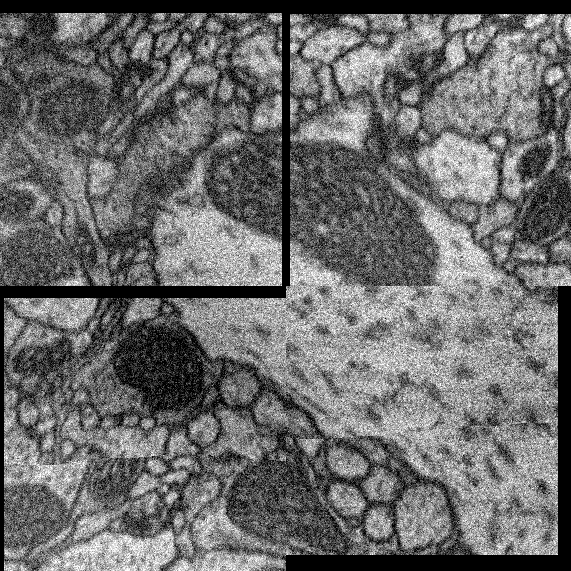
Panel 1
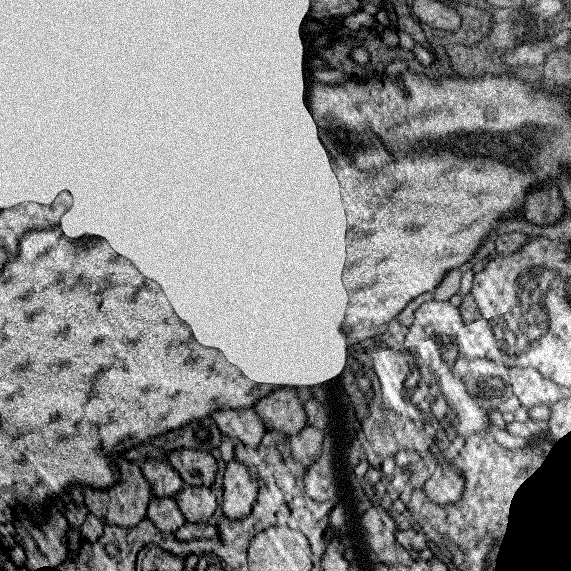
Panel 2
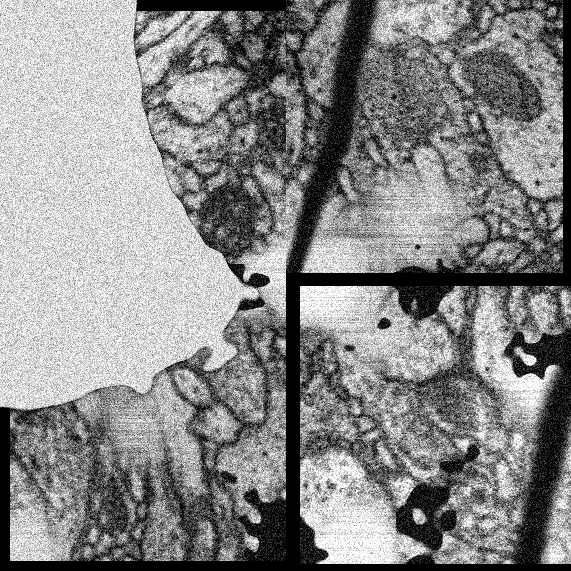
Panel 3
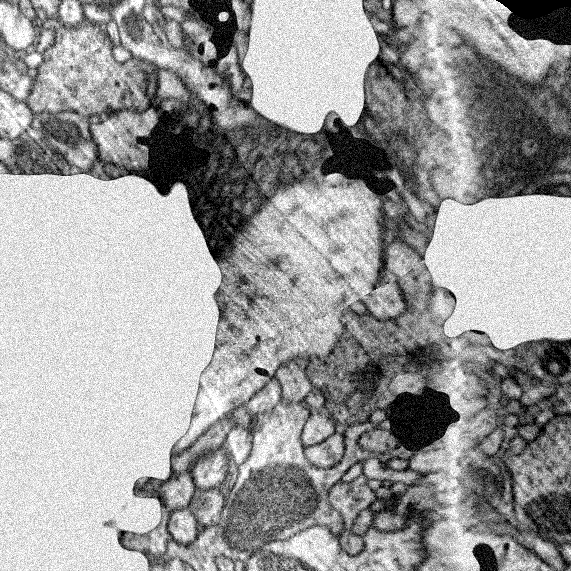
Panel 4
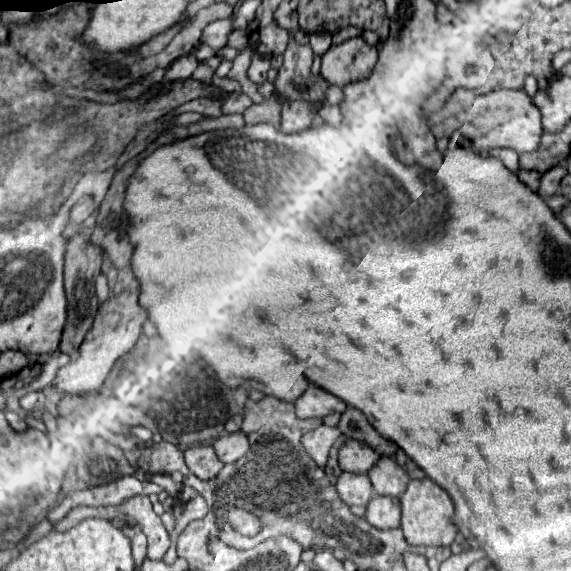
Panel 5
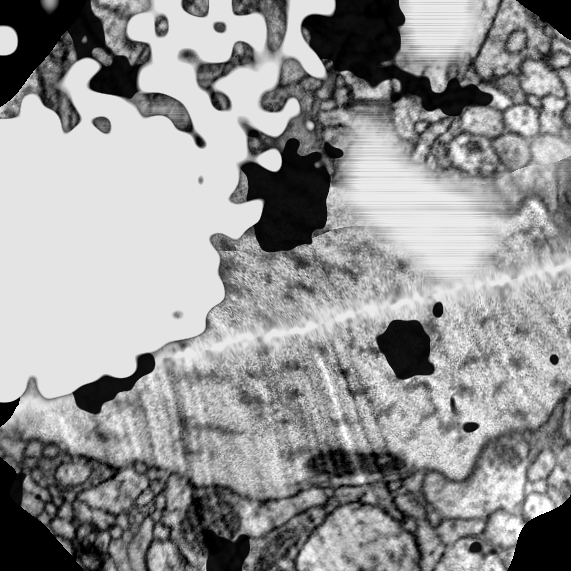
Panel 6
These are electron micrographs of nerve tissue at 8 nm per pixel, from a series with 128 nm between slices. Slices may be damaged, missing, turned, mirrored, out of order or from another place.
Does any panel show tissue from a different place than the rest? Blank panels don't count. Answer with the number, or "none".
3

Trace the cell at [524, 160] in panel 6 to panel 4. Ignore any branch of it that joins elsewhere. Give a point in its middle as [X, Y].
[178, 491]

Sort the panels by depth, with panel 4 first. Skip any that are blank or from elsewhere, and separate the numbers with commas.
4, 1, 5, 2, 6

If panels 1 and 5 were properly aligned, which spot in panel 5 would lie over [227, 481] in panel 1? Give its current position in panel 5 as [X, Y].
[205, 495]

